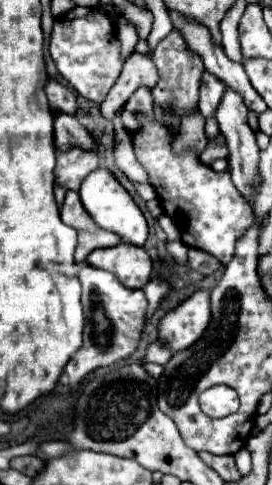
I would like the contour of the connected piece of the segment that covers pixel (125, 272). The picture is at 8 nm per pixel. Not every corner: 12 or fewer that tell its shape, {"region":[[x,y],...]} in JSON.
{"region":[[132,244],[94,250],[86,264],[114,272],[126,288],[144,288],[152,258]]}

